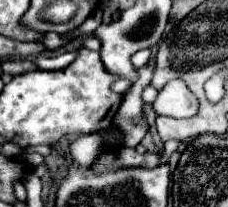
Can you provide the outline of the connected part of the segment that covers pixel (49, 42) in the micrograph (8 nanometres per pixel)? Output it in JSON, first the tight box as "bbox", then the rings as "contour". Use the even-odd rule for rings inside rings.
{"bbox":[39,33,67,49],"contour":[[[45,33],[43,37],[41,37],[41,41],[39,43],[43,43],[47,49],[59,49],[59,47],[63,47],[67,41],[63,41],[61,39],[61,35],[57,35],[57,33]]]}

